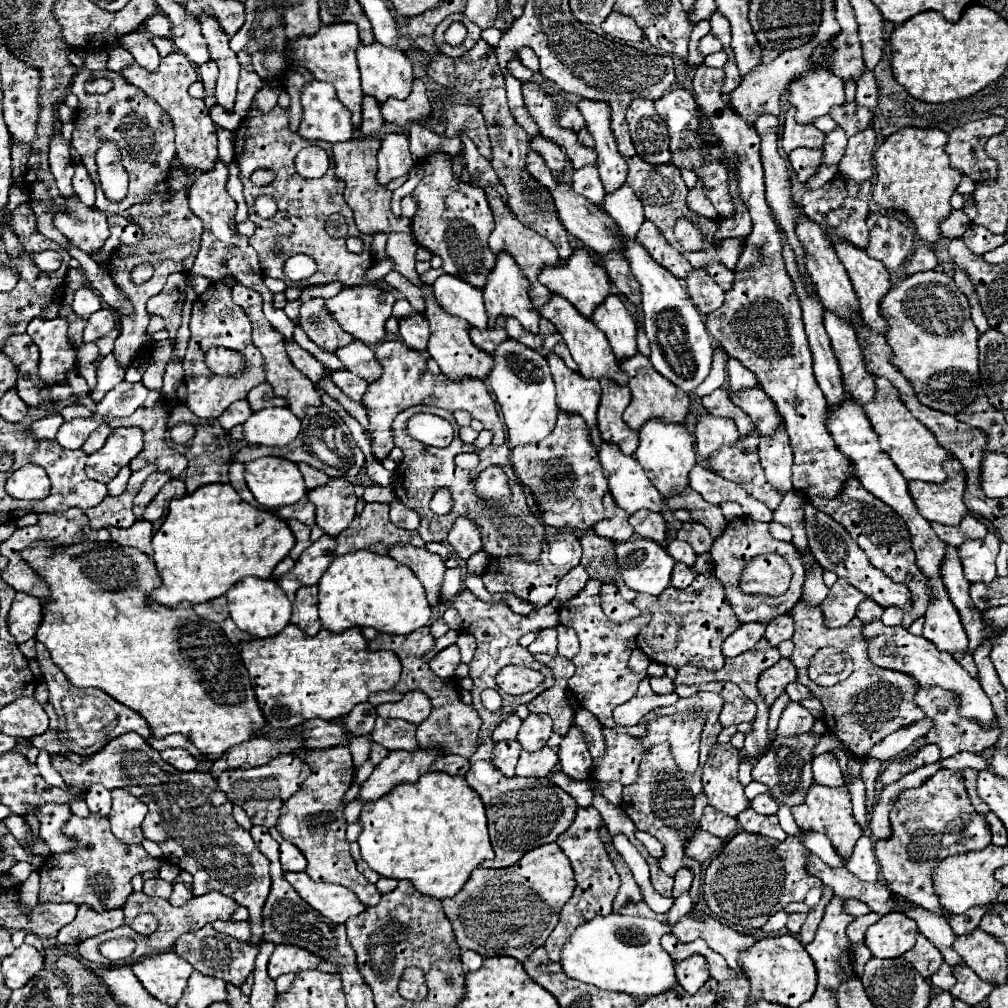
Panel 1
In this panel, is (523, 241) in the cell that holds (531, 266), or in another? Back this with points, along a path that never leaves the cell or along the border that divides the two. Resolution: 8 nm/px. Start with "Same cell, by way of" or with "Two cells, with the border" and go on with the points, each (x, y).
Same cell, by way of (526, 254)

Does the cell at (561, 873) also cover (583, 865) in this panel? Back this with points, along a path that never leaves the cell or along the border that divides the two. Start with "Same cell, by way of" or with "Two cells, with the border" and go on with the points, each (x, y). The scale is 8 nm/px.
Two cells, with the border (544, 947), (548, 936), (558, 925), (562, 908), (572, 897), (576, 889), (576, 879), (571, 862), (568, 860), (566, 853), (555, 842)

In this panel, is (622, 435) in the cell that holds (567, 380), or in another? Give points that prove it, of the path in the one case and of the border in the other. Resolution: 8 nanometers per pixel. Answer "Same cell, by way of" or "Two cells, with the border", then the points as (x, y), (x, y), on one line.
Two cells, with the border (600, 381), (602, 395), (600, 405), (597, 411), (597, 425), (600, 429), (603, 442)

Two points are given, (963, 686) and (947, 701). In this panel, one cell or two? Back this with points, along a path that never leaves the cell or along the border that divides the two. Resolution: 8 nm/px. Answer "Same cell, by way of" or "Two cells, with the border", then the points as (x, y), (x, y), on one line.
Two cells, with the border (920, 686), (939, 686), (956, 692), (959, 696), (960, 714), (977, 720), (977, 723), (984, 726), (992, 724), (996, 718)

